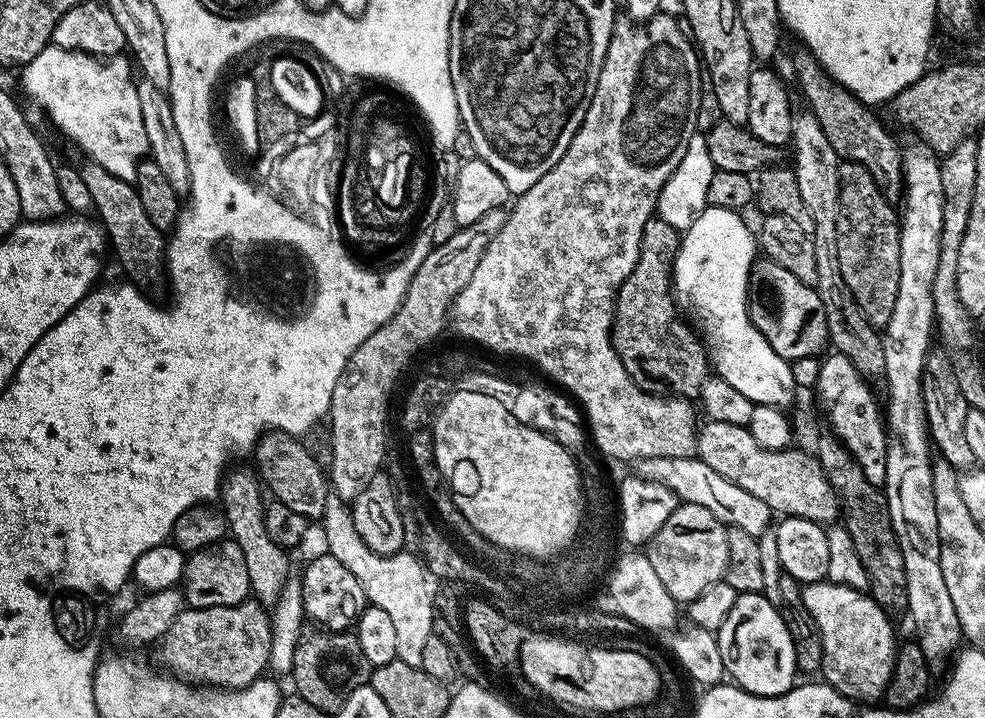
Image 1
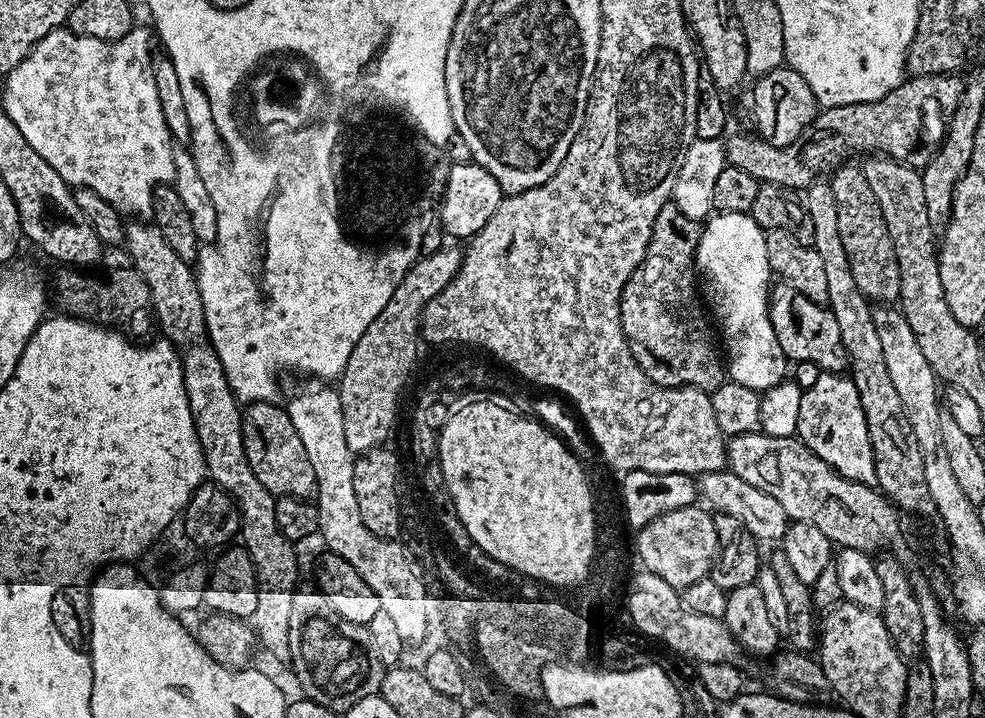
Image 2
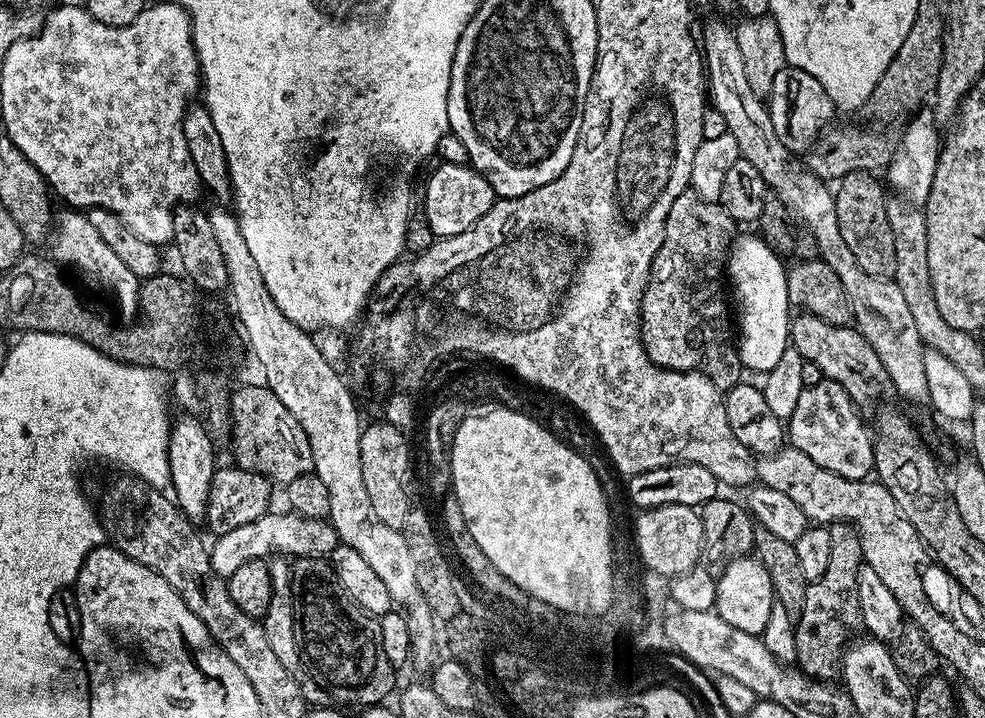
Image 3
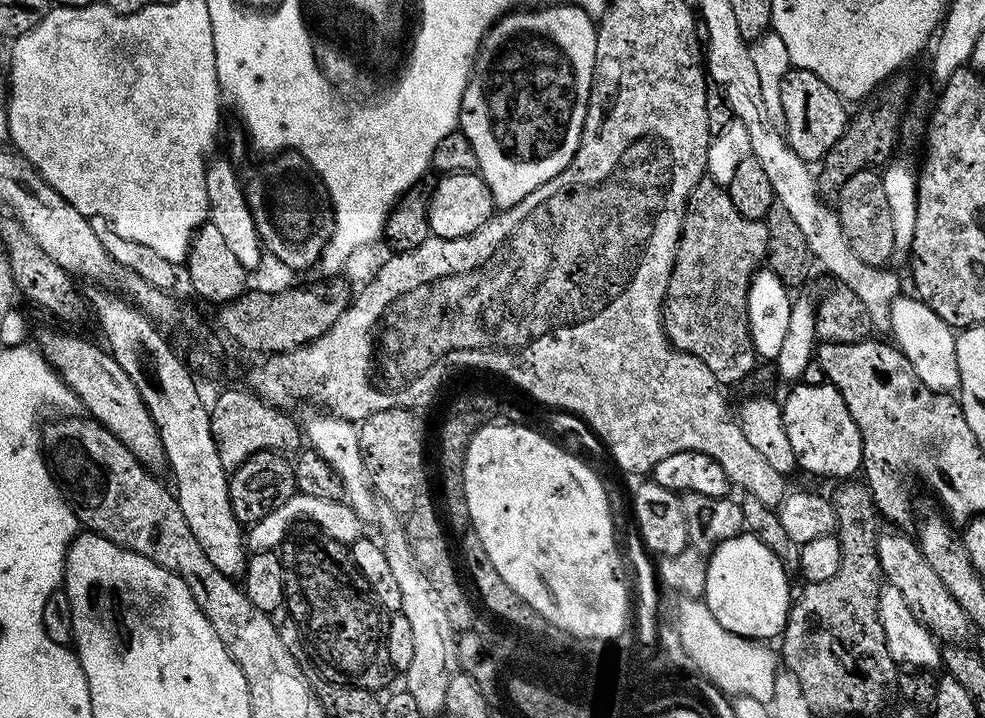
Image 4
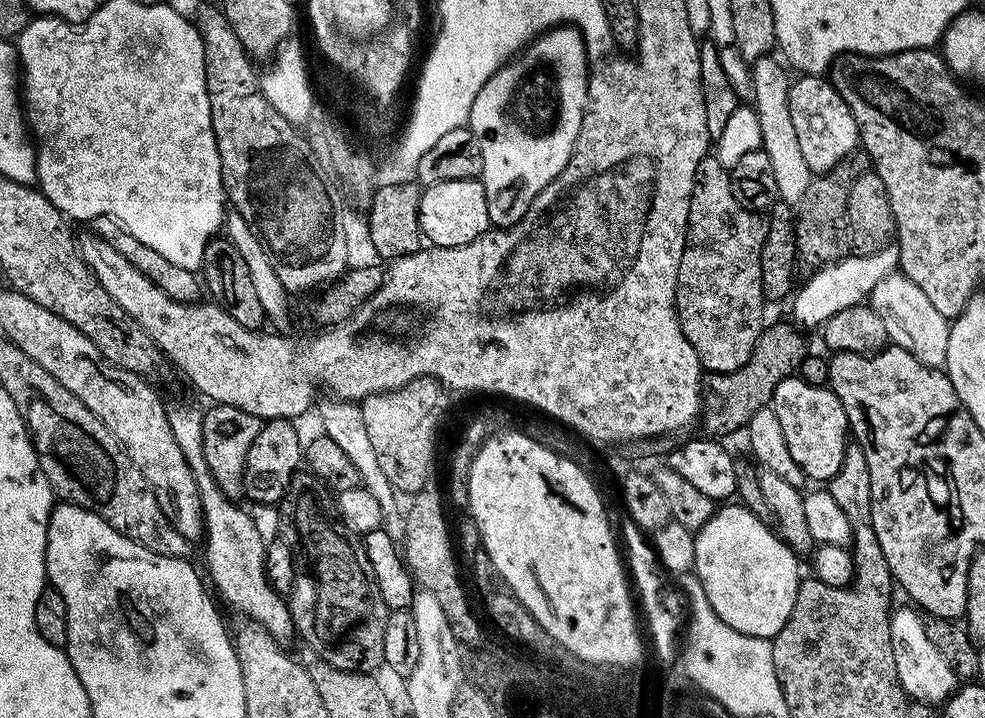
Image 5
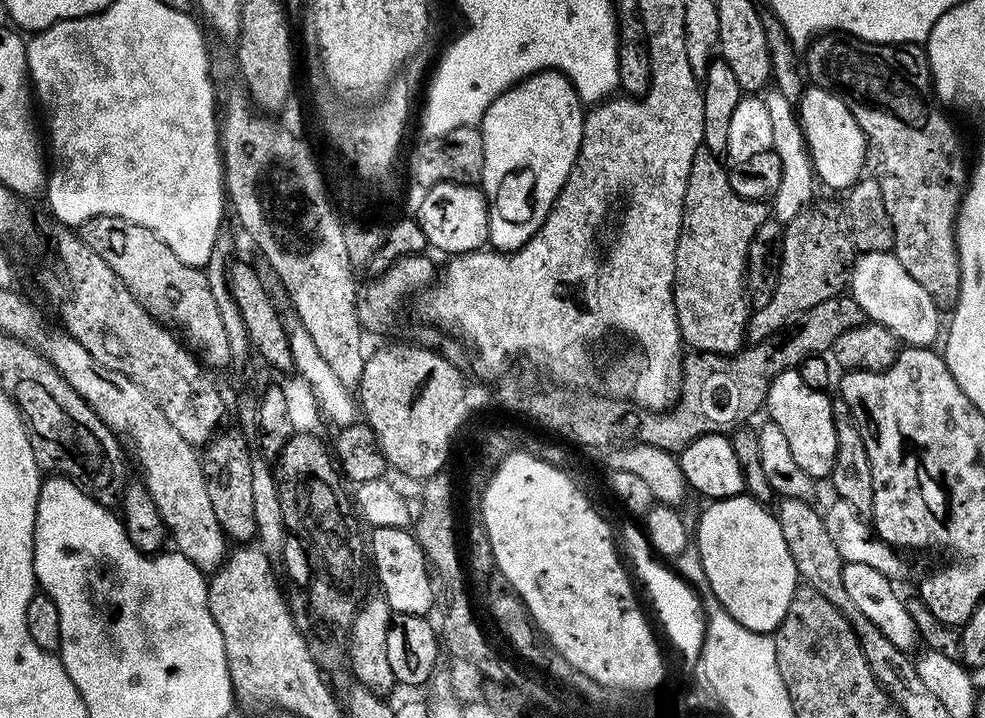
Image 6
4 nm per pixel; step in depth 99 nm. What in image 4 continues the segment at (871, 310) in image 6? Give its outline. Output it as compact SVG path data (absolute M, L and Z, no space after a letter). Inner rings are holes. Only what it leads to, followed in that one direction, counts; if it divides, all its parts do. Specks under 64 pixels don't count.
M901 294L890 306L890 333L891 339L906 359L910 362L910 366L914 366L914 370L918 374L918 378L926 386L930 386L930 390L935 392L955 393L960 387L960 379L958 378L958 354L956 353L956 337L957 333L946 322L942 322L942 318L938 318L938 314L934 314L934 310L930 310L930 306L926 306L924 301L915 295Z

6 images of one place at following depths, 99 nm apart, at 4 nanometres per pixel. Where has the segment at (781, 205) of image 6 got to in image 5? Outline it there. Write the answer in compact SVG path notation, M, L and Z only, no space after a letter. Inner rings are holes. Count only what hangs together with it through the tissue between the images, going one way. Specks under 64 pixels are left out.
M772 54L763 56L751 65L754 82L751 101L758 114L758 126L762 130L760 139L762 151L770 158L770 166L774 166L774 179L778 181L778 197L783 203L795 206L806 194L806 186L810 186L814 174L806 166L806 158L802 158L802 150L798 150L798 138L790 118L789 69L774 57L775 55Z

